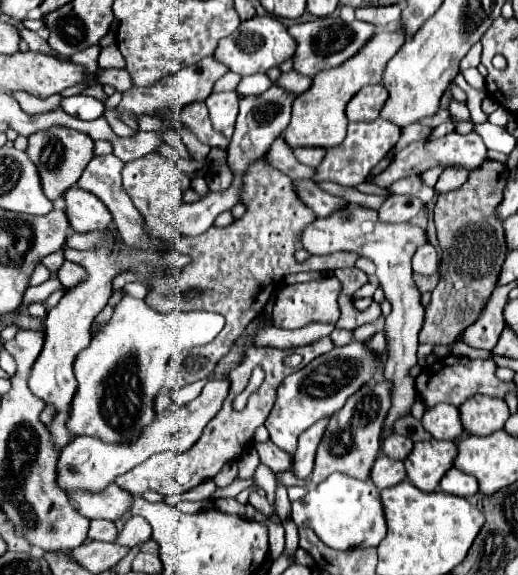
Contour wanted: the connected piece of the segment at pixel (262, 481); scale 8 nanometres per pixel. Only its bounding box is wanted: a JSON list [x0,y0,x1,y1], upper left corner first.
[253,463,279,521]

